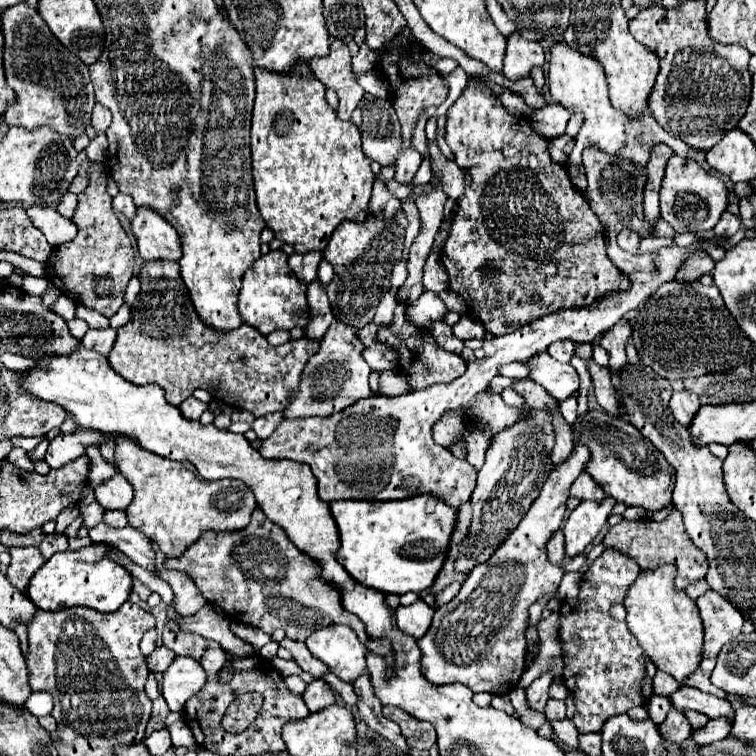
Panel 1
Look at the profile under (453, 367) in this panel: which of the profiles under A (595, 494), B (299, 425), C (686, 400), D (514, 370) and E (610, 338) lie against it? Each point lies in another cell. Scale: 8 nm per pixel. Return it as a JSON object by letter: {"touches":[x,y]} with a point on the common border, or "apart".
{"A":"apart","B":{"touches":[442,383]},"C":"apart","D":"apart","E":"apart"}

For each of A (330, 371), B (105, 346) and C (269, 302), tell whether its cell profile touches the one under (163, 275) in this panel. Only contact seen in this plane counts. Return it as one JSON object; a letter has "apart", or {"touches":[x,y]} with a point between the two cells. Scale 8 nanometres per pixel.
{"A":{"touches":[301,375]},"B":{"touches":[113,343]},"C":{"touches":[254,327]}}

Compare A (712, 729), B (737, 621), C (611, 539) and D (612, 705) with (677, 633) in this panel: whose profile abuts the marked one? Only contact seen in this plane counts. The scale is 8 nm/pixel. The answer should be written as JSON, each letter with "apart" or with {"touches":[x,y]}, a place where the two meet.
{"A":"apart","B":{"touches":[702,626]},"C":{"touches":[674,574]},"D":{"touches":[639,645]}}

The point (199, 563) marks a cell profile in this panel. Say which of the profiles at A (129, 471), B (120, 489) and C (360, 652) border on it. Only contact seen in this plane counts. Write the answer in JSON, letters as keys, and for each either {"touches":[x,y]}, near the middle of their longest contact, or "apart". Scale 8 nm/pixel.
{"A":{"touches":[215,533]},"B":"apart","C":{"touches":[345,626]}}

